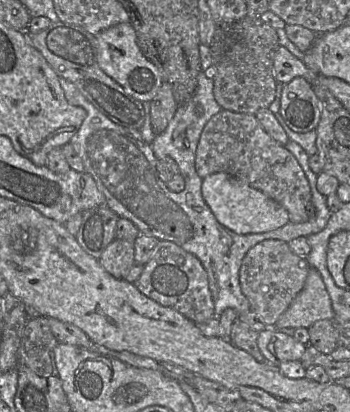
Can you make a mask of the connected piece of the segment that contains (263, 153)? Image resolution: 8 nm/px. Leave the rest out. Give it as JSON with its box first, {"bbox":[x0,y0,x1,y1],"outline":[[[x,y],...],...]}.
{"bbox":[195,110,315,223],"outline":[[[221,110],[205,125],[196,150],[195,169],[203,179],[208,175],[223,172],[239,181],[245,181],[252,188],[259,190],[267,197],[283,206],[289,215],[289,221],[303,223],[315,215],[309,182],[296,158],[283,146],[276,142],[261,126],[252,114],[236,113]]]}

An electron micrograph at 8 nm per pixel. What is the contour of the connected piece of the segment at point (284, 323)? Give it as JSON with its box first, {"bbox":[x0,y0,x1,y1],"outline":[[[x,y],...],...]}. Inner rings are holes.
{"bbox":[276,267,333,328],"outline":[[[310,267],[303,290],[279,317],[276,325],[281,328],[309,328],[318,320],[333,318],[331,298],[323,279],[315,268]]]}

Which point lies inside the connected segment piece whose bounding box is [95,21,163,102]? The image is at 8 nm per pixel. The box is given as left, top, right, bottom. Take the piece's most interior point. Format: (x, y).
(118, 55)

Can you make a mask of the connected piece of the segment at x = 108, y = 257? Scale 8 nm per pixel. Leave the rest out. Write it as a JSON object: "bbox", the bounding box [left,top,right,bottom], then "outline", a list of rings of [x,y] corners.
{"bbox":[98,239,135,279],"outline":[[[115,239],[98,259],[102,268],[116,279],[123,279],[135,264],[134,244],[131,241]]]}

